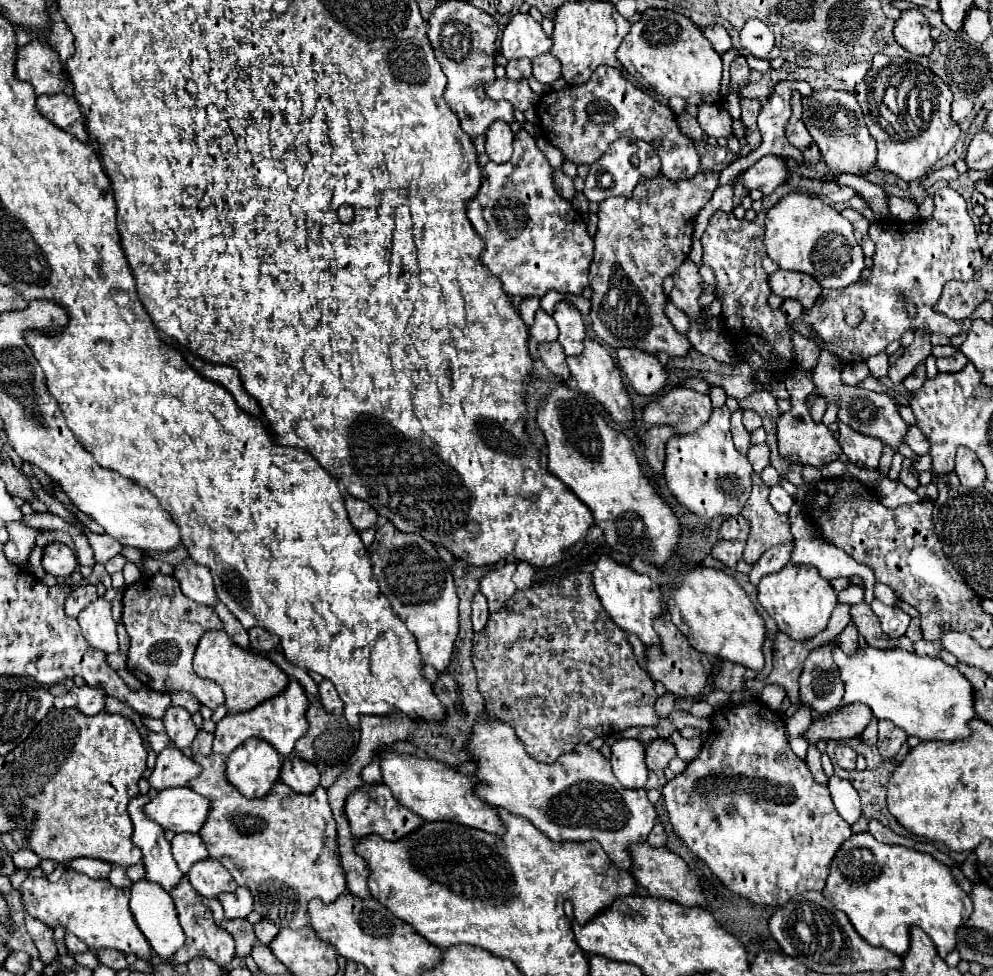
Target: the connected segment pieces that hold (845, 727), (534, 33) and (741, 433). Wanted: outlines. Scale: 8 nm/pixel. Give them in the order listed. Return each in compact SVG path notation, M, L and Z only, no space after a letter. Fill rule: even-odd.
M859 702L847 704L837 708L835 712L823 714L817 718L803 734L809 744L819 744L819 742L829 742L829 740L849 740L861 736L865 726L871 722L871 710Z
M517 12L501 38L503 56L507 60L515 58L535 58L539 54L545 54L551 50L551 38L543 32L541 24L531 18L531 14Z
M737 410L731 416L731 432L733 432L733 440L735 440L735 448L741 454L747 454L749 446L751 446L751 434L745 430L745 426L741 424L741 410Z

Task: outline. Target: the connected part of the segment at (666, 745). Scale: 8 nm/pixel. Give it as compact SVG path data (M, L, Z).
M657 738L645 746L645 764L649 770L667 768L667 764L673 756L675 756L675 746L665 738Z

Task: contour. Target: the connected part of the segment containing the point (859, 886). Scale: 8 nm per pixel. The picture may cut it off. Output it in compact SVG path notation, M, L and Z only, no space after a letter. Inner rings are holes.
M869 832L853 834L843 844L843 848L839 848L839 852L835 854L835 860L831 862L831 872L829 872L827 886L825 886L823 894L827 898L831 898L835 908L841 908L843 912L847 912L855 930L869 944L887 948L899 956L907 954L907 950L909 950L911 926L919 926L931 936L939 956L945 958L957 946L957 930L973 914L973 902L971 902L969 894L963 892L957 878L951 874L949 866L937 862L931 854L923 854L913 848L877 842Z

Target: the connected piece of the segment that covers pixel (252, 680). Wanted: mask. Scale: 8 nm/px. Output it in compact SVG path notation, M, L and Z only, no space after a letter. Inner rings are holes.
M217 630L203 634L193 658L193 670L197 672L197 676L213 680L223 688L225 706L229 712L247 712L259 706L261 702L281 694L289 684L289 676L279 666L275 666L267 656L253 654L237 646L225 632Z

